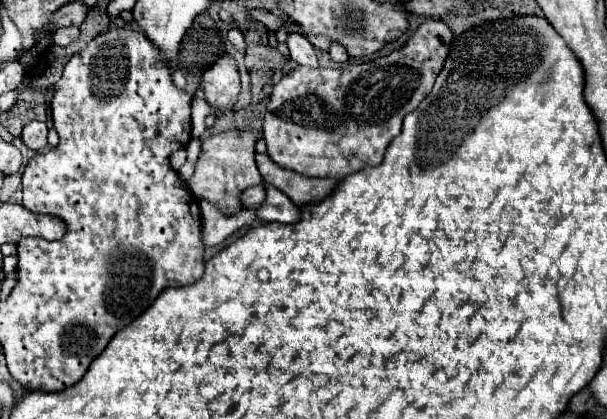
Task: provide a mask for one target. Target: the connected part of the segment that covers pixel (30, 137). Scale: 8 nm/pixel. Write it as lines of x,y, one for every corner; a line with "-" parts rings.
30,121
30,123
24,127
24,131
22,131
22,141
26,143
28,149
38,151
38,149
46,147
46,135
48,135
46,123

